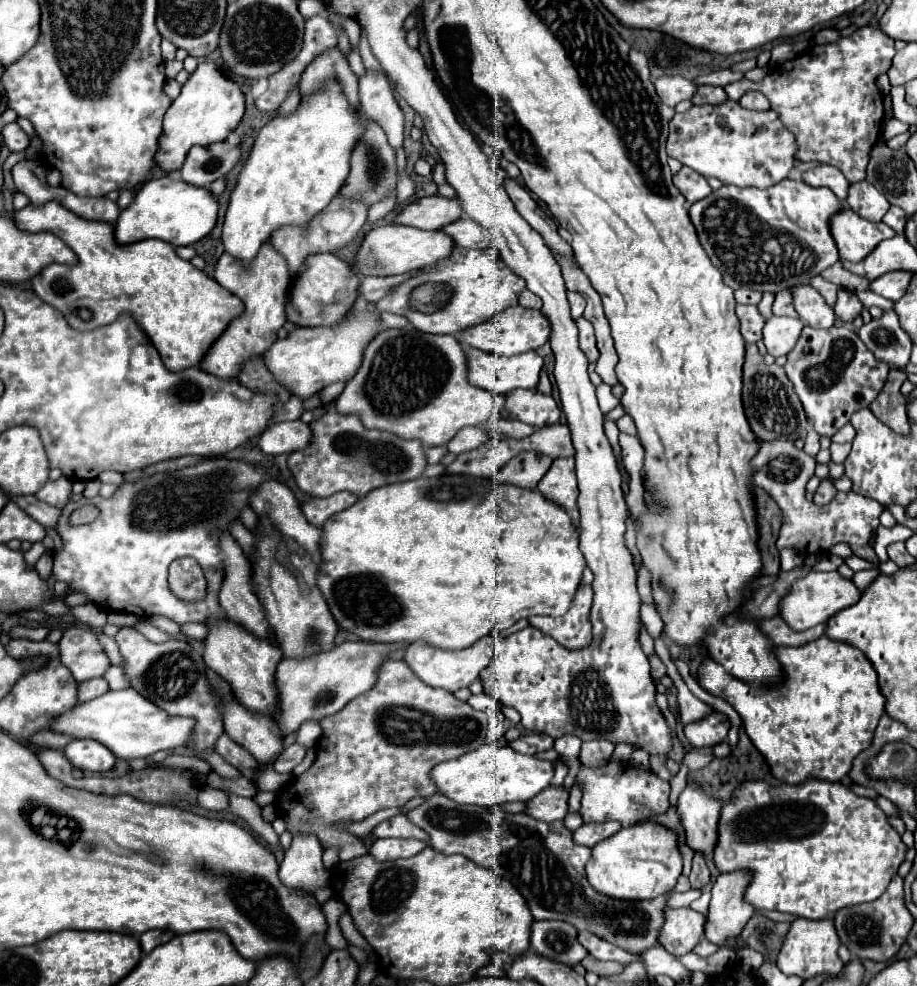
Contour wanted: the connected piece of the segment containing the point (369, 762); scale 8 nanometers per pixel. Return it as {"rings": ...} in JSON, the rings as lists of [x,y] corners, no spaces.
{"rings":[[[385,661],[379,669],[377,683],[367,693],[355,697],[339,713],[329,715],[319,723],[323,733],[313,765],[303,775],[293,777],[287,783],[289,789],[285,785],[277,795],[279,813],[287,819],[287,831],[293,837],[315,835],[323,849],[335,847],[339,851],[339,859],[353,859],[367,853],[365,843],[357,835],[345,831],[343,822],[359,822],[379,809],[403,807],[413,797],[433,795],[437,789],[433,781],[429,781],[431,769],[441,761],[457,759],[463,753],[483,745],[489,727],[489,717],[483,711],[475,711],[469,703],[459,701],[445,689],[425,685],[409,669],[409,665],[405,665],[405,661]]]}

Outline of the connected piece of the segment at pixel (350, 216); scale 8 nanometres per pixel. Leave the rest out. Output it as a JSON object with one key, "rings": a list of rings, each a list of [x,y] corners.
{"rings":[[[337,195],[329,207],[319,213],[311,225],[309,225],[309,233],[307,233],[307,227],[301,229],[301,227],[281,227],[273,233],[271,237],[271,245],[277,253],[281,253],[289,265],[289,273],[291,275],[297,275],[299,267],[303,265],[303,261],[309,257],[309,255],[315,255],[315,253],[333,253],[337,249],[343,249],[347,247],[355,237],[357,233],[361,231],[365,219],[367,219],[367,205],[361,205],[359,201],[341,201],[341,195]]]}

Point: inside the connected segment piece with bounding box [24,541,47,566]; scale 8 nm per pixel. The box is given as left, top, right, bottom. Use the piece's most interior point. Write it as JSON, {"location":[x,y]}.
{"location":[37,550]}

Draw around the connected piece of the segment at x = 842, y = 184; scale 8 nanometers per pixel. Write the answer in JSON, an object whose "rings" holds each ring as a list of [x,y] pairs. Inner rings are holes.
{"rings":[[[817,165],[815,169],[805,171],[801,179],[803,179],[803,183],[807,183],[811,187],[829,187],[837,197],[841,197],[841,201],[847,199],[849,181],[833,165]]]}

